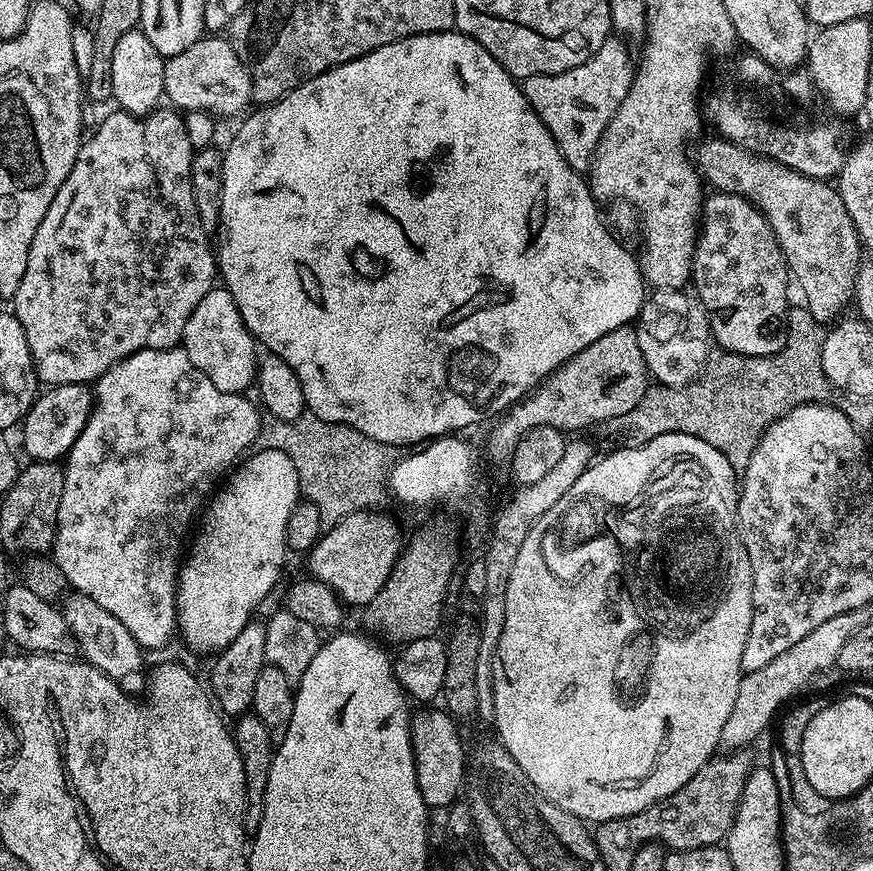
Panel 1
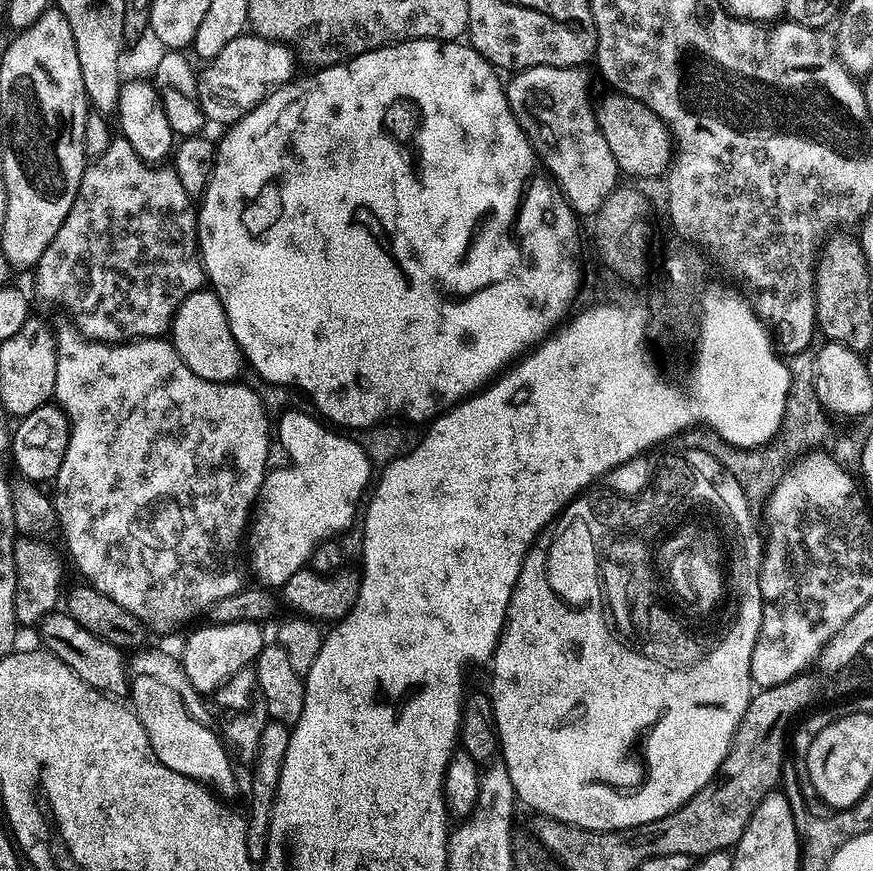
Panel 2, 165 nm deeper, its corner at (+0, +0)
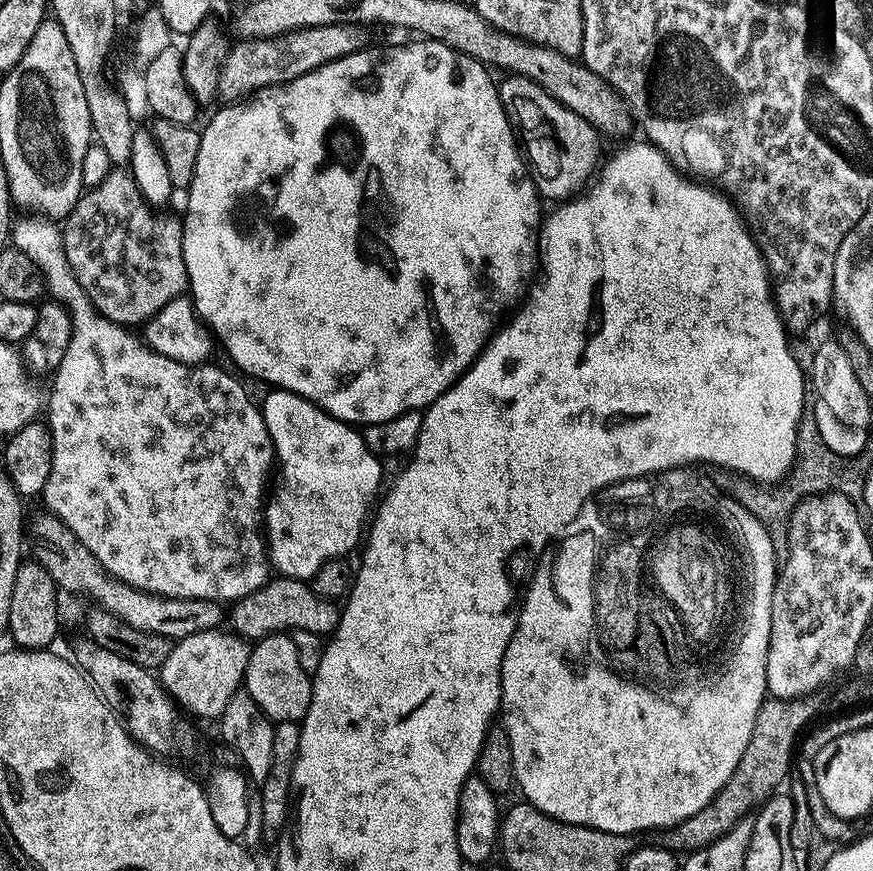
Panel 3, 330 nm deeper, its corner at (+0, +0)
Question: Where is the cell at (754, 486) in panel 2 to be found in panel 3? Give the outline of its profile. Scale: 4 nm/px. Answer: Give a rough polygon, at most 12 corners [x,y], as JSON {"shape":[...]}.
{"shape":[[811,414],[800,421],[796,463],[779,486],[717,471],[737,500],[788,551],[796,505],[831,493],[830,449]]}

